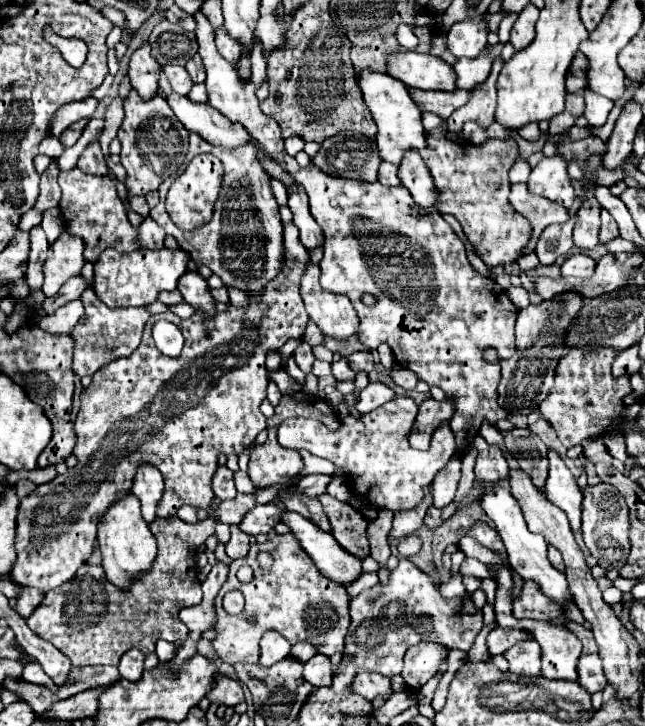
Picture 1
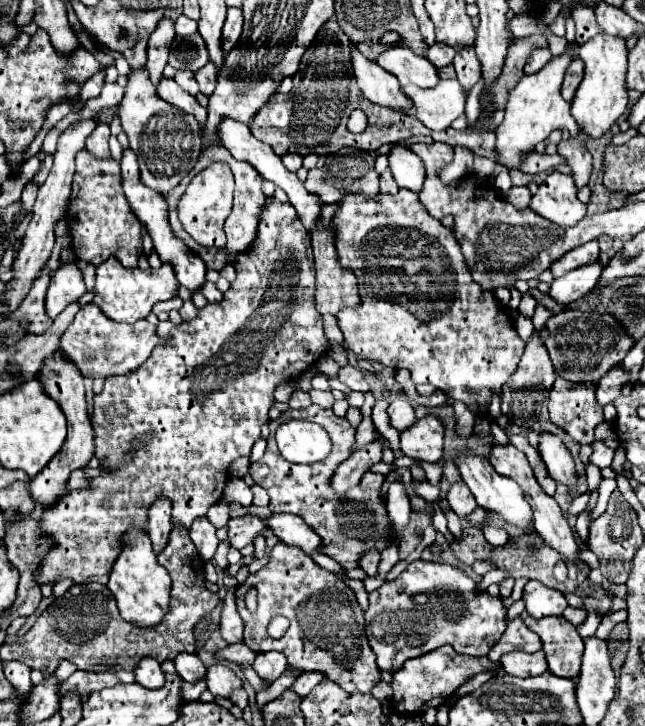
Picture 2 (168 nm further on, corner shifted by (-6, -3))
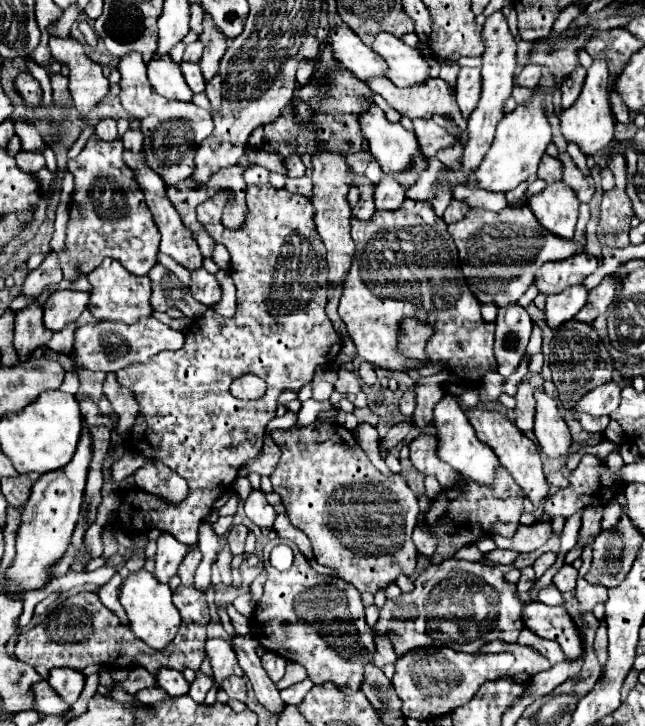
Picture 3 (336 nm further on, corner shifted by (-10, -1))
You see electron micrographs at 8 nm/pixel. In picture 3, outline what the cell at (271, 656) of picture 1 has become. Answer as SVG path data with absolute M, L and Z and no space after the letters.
M264 652L262 654L262 668L268 672L272 682L278 682L284 676L284 668L286 668L286 660L282 656L276 656L274 652Z

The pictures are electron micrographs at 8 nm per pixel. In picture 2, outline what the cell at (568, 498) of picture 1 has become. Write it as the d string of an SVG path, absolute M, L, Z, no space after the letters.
M540 434L538 442L538 452L550 472L550 476L564 486L574 486L576 484L576 470L574 470L574 460L564 442L554 436L554 434Z

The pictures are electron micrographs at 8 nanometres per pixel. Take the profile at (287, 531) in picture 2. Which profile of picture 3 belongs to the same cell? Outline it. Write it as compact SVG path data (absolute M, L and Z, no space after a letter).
M252 490L252 494L250 494L248 500L244 502L244 510L246 510L246 516L248 516L254 524L258 524L260 528L270 528L270 530L274 530L276 512L274 512L274 508L266 502L262 490Z

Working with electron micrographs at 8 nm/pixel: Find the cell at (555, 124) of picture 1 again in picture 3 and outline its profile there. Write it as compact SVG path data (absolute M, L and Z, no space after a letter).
M560 154L558 156L564 162L564 182L576 192L580 202L590 202L594 194L594 178L590 174L584 174L570 158L570 154Z

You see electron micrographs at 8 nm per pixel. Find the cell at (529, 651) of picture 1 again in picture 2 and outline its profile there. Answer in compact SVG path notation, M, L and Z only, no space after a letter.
M508 652L508 654L502 654L500 658L502 662L502 668L506 674L510 676L518 676L518 678L528 678L528 676L540 676L548 670L548 664L546 664L546 658L544 658L544 652L534 652L534 654L528 654L528 652Z

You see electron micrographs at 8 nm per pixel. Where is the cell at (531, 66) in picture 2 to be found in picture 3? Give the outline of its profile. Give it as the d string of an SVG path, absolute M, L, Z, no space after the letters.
M528 64L528 66L524 66L524 70L518 74L516 84L526 86L526 88L534 88L534 86L540 82L540 76L542 76L542 68L536 66L536 64Z

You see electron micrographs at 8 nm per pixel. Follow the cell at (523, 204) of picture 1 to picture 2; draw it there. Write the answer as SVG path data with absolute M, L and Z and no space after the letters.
M514 186L512 190L508 190L506 200L514 206L528 206L530 204L530 192L528 192L526 186L520 186L520 188Z

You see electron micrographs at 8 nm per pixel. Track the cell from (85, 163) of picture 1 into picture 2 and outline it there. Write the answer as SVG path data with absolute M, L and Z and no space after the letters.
M98 122L94 132L86 140L86 150L90 154L96 154L96 158L108 158L110 156L108 138L110 138L110 126L104 122Z

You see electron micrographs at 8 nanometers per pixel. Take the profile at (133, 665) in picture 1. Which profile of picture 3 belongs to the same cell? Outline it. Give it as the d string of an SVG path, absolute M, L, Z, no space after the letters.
M160 668L160 672L156 674L156 680L158 680L158 686L164 688L170 696L182 696L182 694L188 694L190 684L184 680L182 672L178 672L178 670Z

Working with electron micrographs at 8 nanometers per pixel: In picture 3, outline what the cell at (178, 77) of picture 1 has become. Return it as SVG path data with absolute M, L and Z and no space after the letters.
M182 62L180 68L182 68L182 74L184 74L190 90L192 90L194 94L204 92L204 76L202 76L202 72L200 72L200 66L198 66L198 64L192 64L192 62Z

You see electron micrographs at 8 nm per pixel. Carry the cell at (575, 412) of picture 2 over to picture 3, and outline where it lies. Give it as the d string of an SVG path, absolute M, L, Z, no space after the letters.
M570 410L570 412L578 418L578 422L582 424L582 428L584 428L586 432L590 432L590 434L600 434L600 432L604 432L610 422L610 417L608 416L586 416L586 414L580 414L580 412L576 412L576 410Z

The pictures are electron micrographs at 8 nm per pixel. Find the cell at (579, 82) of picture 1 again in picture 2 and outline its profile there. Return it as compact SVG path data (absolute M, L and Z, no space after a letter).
M574 58L566 70L566 76L564 76L564 82L562 82L562 96L566 102L572 102L574 94L576 94L576 88L580 86L580 78L584 76L584 66L582 66L582 60L580 58Z

